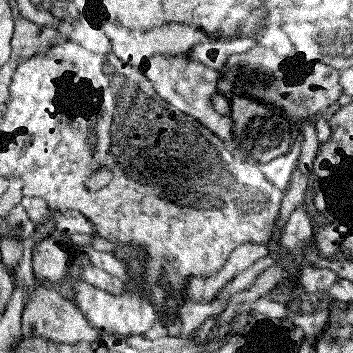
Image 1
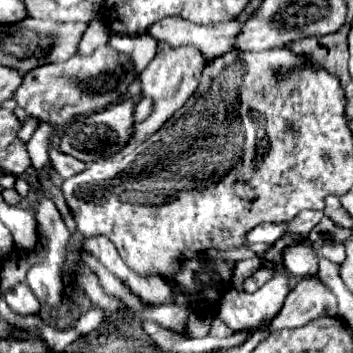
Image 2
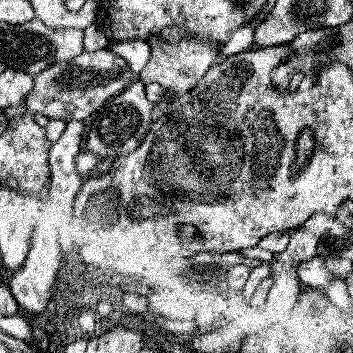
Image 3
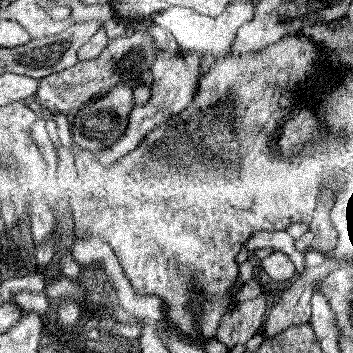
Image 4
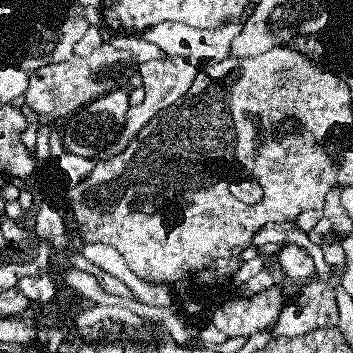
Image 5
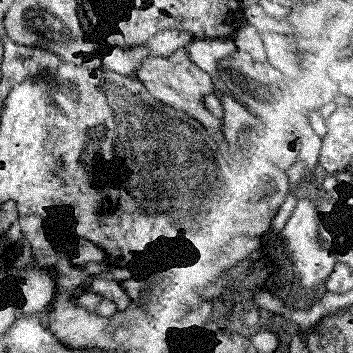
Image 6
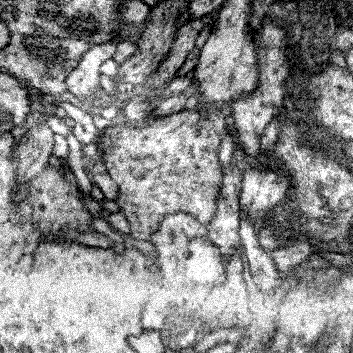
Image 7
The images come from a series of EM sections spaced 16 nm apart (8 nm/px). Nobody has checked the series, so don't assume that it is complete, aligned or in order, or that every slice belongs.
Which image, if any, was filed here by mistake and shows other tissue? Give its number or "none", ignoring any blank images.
7

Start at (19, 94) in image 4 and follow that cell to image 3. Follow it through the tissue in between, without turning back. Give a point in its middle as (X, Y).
(6, 89)

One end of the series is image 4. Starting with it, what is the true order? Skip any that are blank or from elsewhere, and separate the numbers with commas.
4, 5, 1, 2, 6, 3

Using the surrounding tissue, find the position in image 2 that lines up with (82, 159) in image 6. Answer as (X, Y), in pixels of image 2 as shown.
(269, 147)

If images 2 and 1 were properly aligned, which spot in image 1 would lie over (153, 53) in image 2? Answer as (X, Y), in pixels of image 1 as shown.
(201, 57)

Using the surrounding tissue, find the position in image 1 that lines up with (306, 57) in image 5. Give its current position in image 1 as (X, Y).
(47, 49)

